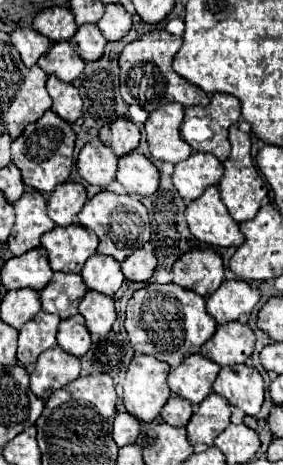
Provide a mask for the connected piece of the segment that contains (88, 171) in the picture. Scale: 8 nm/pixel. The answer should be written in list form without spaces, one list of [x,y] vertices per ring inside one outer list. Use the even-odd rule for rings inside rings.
[[[99,137],[89,141],[81,149],[77,171],[87,183],[107,187],[115,179],[115,169],[117,157],[115,153],[111,153],[111,149],[107,149],[107,145],[103,145],[103,141],[99,141]]]

